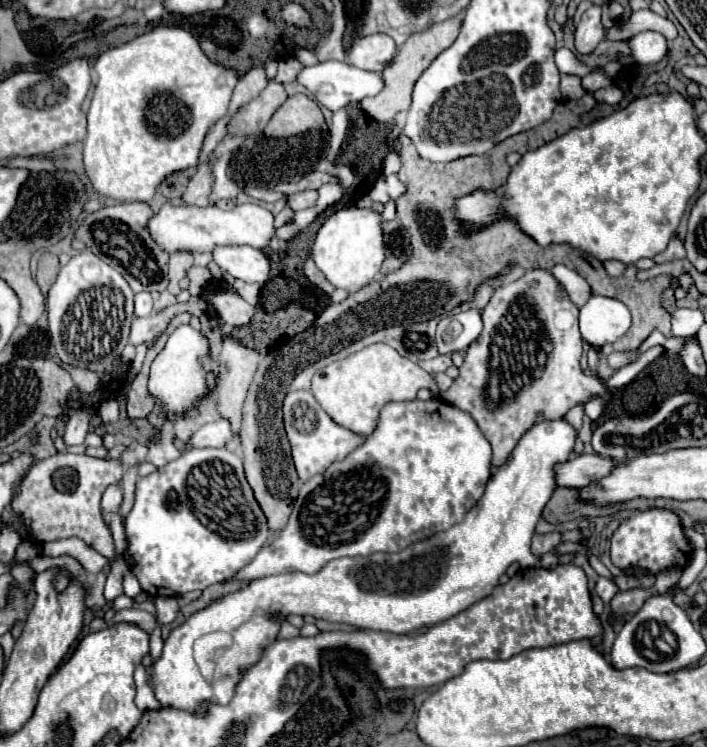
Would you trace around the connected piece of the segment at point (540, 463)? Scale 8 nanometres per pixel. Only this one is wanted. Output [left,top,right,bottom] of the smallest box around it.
[152,420,576,710]

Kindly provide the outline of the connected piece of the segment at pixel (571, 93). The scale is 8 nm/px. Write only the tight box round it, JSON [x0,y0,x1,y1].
[560,74,586,100]

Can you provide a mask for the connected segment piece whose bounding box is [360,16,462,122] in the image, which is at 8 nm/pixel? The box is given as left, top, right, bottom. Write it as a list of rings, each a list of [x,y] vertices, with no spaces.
[[[454,16],[454,18],[448,18],[448,20],[444,20],[444,22],[432,24],[432,28],[428,28],[428,30],[422,30],[422,32],[412,34],[412,36],[404,42],[404,46],[398,50],[396,58],[394,58],[394,60],[388,64],[388,68],[384,68],[384,72],[382,72],[382,78],[384,78],[384,82],[386,82],[384,90],[378,92],[378,94],[372,96],[372,98],[364,98],[364,100],[360,102],[360,108],[362,108],[370,118],[374,118],[376,122],[392,122],[398,112],[408,110],[408,108],[410,108],[410,100],[412,100],[412,88],[414,88],[416,80],[418,80],[420,74],[432,64],[432,60],[456,40],[456,36],[458,36],[458,32],[460,32],[460,24],[462,24],[462,18]]]

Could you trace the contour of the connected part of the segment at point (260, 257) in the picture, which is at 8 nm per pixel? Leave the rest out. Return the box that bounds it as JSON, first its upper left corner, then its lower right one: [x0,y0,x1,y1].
[214,246,270,284]

